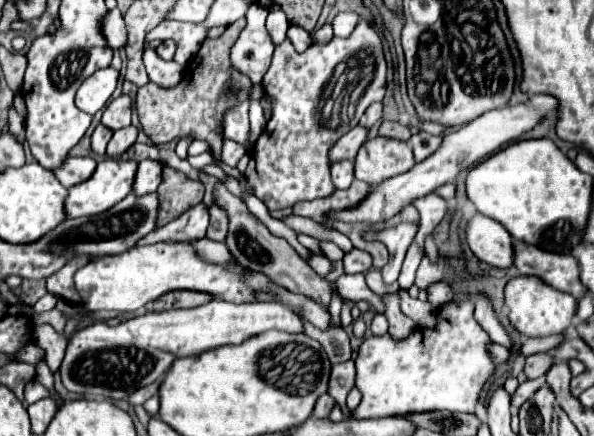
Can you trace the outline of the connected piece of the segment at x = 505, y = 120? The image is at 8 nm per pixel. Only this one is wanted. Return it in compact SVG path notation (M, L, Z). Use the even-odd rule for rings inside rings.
M534 94L534 96L530 96L528 104L504 106L502 110L500 108L490 110L490 112L478 116L476 120L460 126L458 130L446 134L442 140L442 146L432 156L428 156L420 164L414 164L414 168L410 168L408 172L388 178L386 182L378 184L372 192L368 192L368 196L360 204L346 208L346 210L326 212L326 218L342 220L348 224L354 224L354 222L378 224L378 222L390 220L396 214L400 214L406 206L410 206L414 200L432 194L436 188L440 188L448 182L454 182L462 170L486 160L490 154L496 154L500 148L504 148L512 140L518 140L522 134L530 132L536 124L540 124L546 118L546 114L556 112L556 110L558 110L558 100L550 94Z

